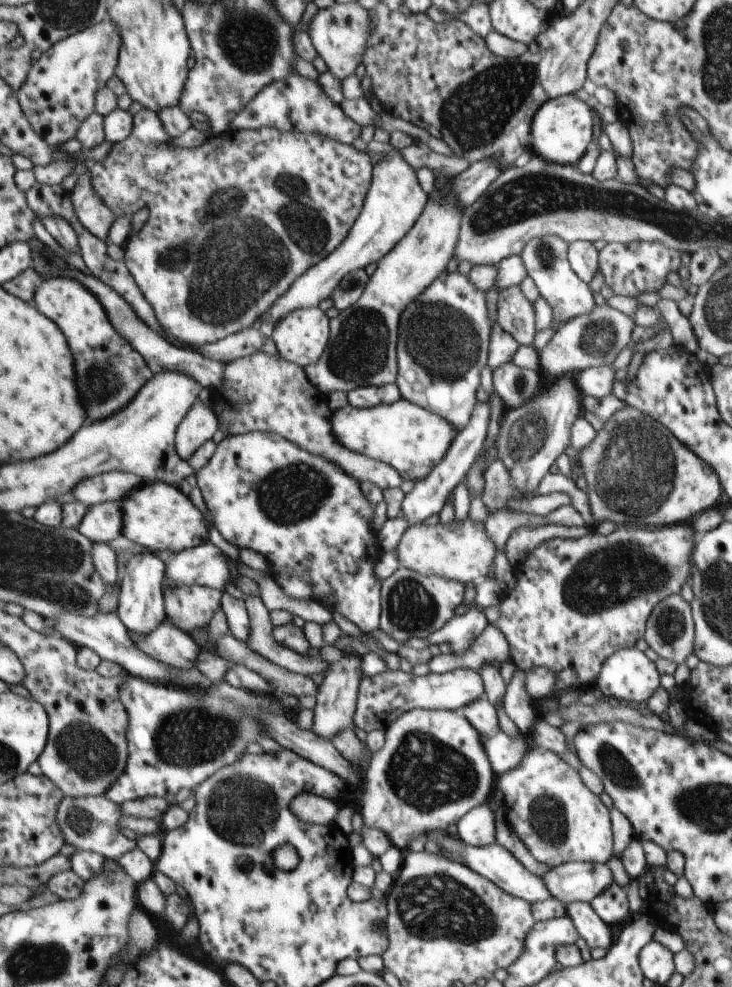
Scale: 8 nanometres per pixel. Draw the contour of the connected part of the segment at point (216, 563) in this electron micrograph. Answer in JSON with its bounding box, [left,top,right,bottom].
[166,544,232,591]

